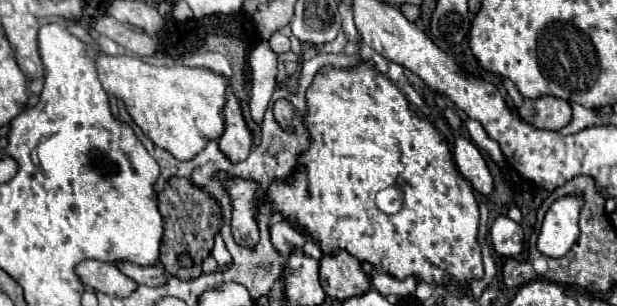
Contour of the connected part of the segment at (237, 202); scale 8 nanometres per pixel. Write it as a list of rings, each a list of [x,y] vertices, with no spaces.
[[[230,180],[226,184],[230,198],[232,198],[232,234],[238,244],[254,246],[258,240],[258,226],[254,220],[254,208],[256,208],[256,198],[254,190],[256,184],[250,180]]]

